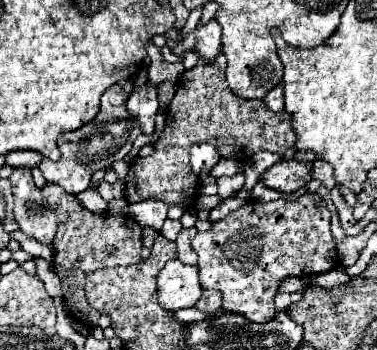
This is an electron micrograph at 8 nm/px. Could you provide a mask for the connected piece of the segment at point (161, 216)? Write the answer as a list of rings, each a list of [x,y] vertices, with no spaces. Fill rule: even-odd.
[[[147,199],[139,203],[129,203],[129,217],[133,217],[139,225],[151,227],[155,231],[161,231],[165,219],[167,219],[169,205],[159,199]]]

